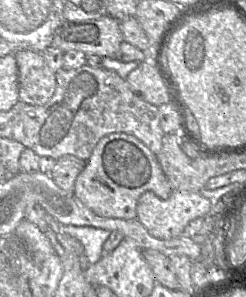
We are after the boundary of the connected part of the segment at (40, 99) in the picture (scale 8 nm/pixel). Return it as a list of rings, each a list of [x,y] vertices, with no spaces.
[[[17,50],[19,100],[33,106],[45,105],[56,88],[55,72],[47,65],[42,53]]]

